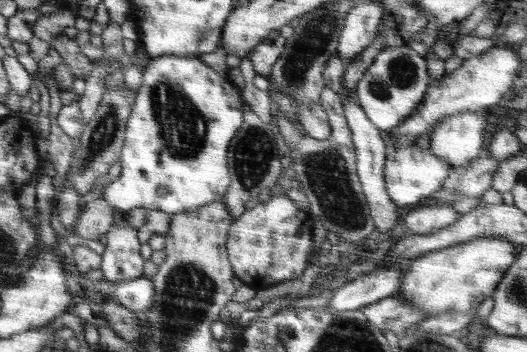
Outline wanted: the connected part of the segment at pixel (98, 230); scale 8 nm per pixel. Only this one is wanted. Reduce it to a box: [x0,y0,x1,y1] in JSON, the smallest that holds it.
[71,199,115,240]

